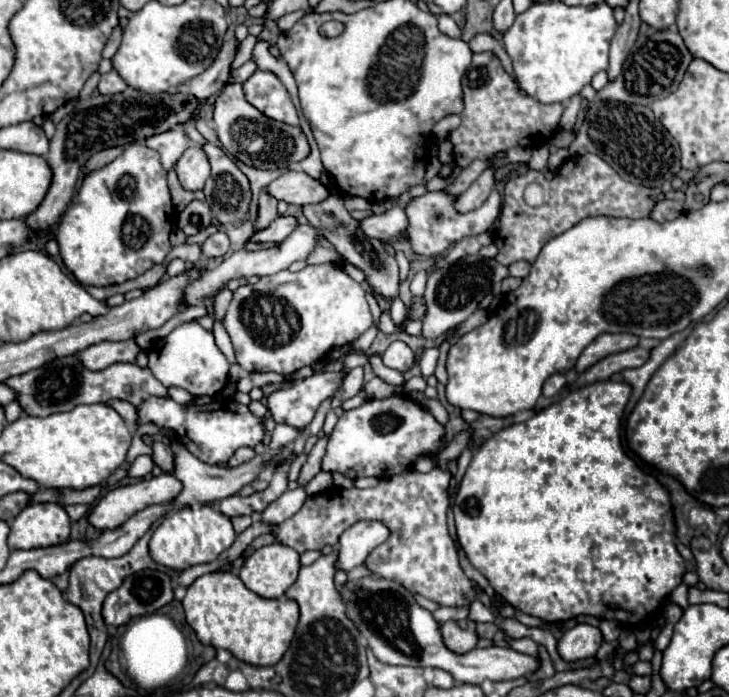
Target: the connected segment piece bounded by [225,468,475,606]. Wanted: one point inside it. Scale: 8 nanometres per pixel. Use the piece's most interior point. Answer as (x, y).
(420, 555)

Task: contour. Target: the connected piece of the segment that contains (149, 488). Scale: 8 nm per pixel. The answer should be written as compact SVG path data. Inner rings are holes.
M161 474L161 476L153 476L151 480L139 480L135 484L127 484L127 486L117 486L113 490L109 490L87 514L87 522L95 528L95 530L113 530L119 528L121 524L125 524L125 520L129 520L129 516L137 514L139 510L145 510L147 506L153 504L163 504L173 500L179 492L181 492L181 482L171 476L171 474Z

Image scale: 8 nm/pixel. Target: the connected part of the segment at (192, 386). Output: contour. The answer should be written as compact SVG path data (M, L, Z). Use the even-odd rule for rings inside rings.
M195 322L181 324L149 350L149 368L153 376L167 388L183 388L197 396L215 396L227 384L229 362L217 348L213 334Z

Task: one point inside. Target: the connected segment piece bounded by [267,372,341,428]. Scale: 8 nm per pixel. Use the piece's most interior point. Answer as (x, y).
(297, 404)

